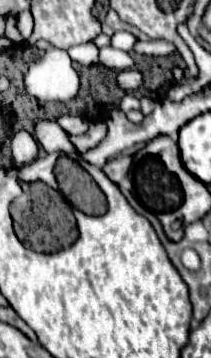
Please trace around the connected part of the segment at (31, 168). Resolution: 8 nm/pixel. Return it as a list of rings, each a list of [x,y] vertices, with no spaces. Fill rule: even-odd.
[[[52,153],[52,155],[46,155],[44,159],[36,159],[34,163],[20,167],[18,169],[20,179],[26,181],[26,183],[44,181],[46,185],[56,189],[58,183],[56,183],[56,175],[54,175],[54,165],[56,165],[58,157],[60,157],[60,153]]]

